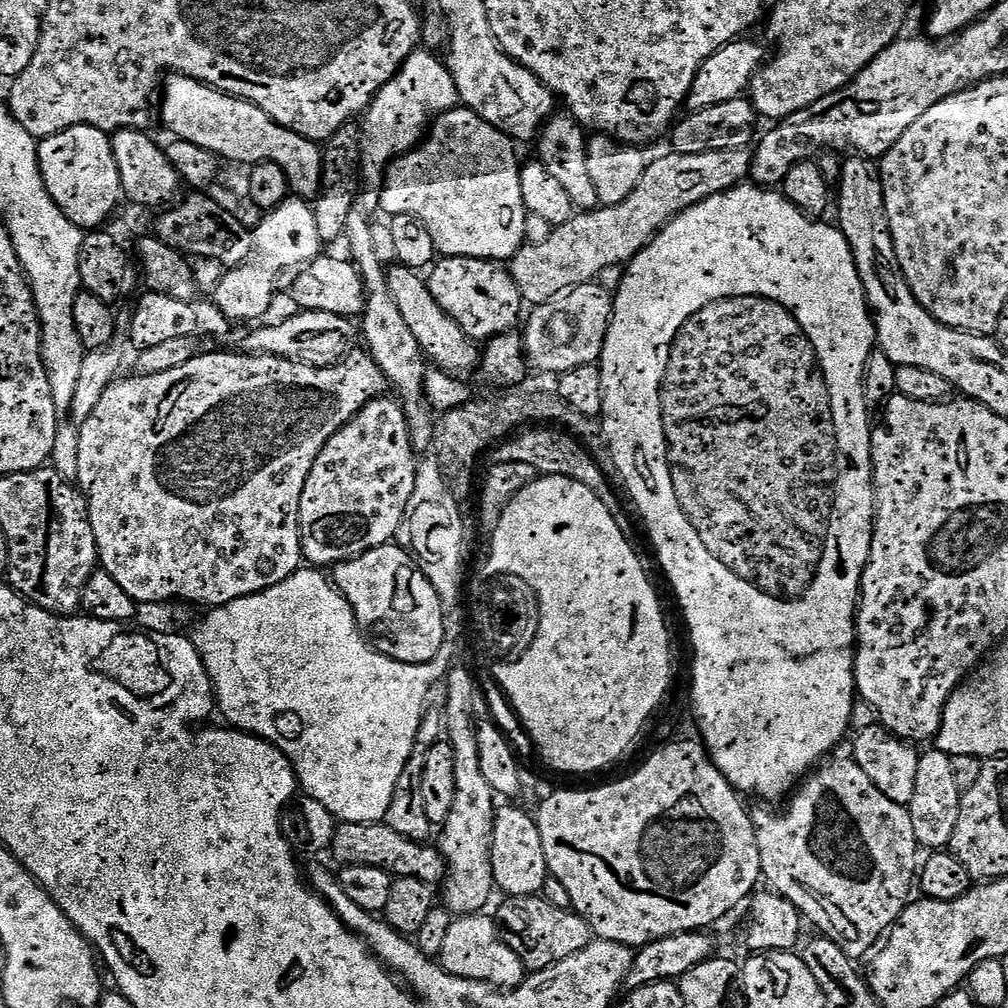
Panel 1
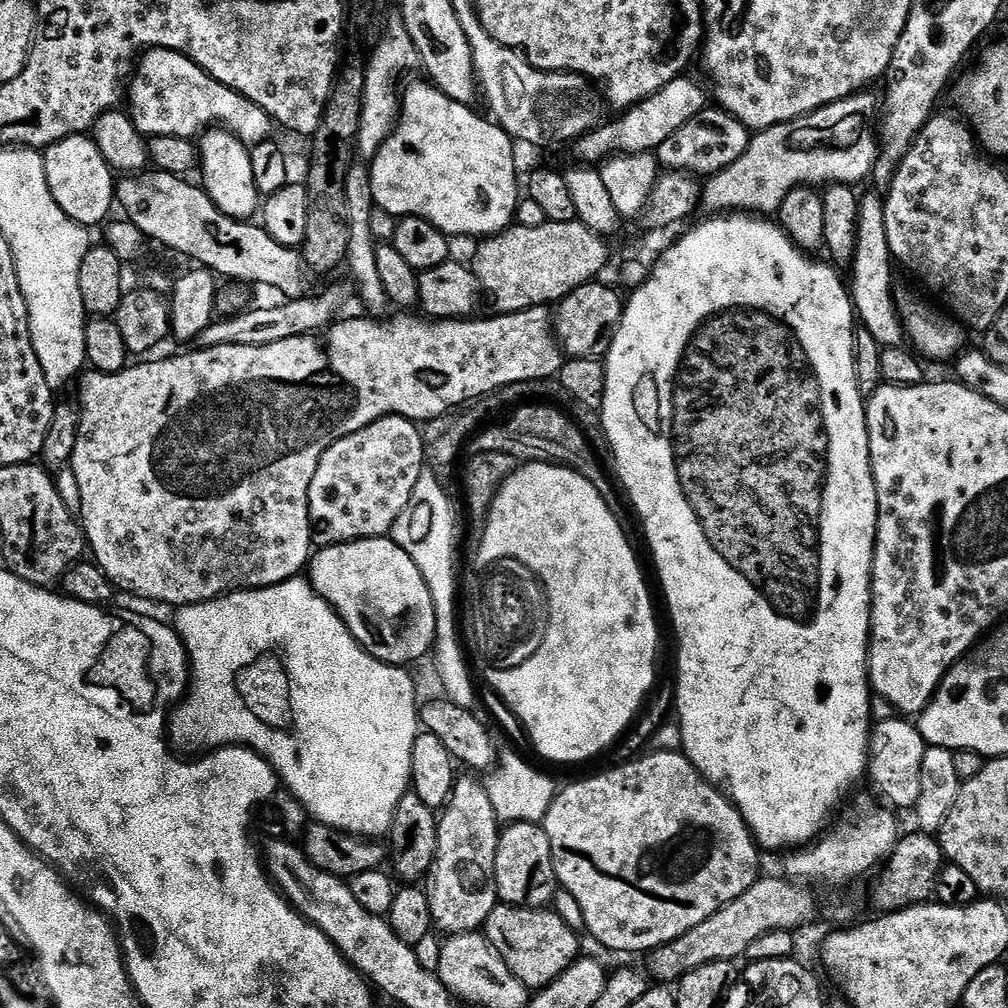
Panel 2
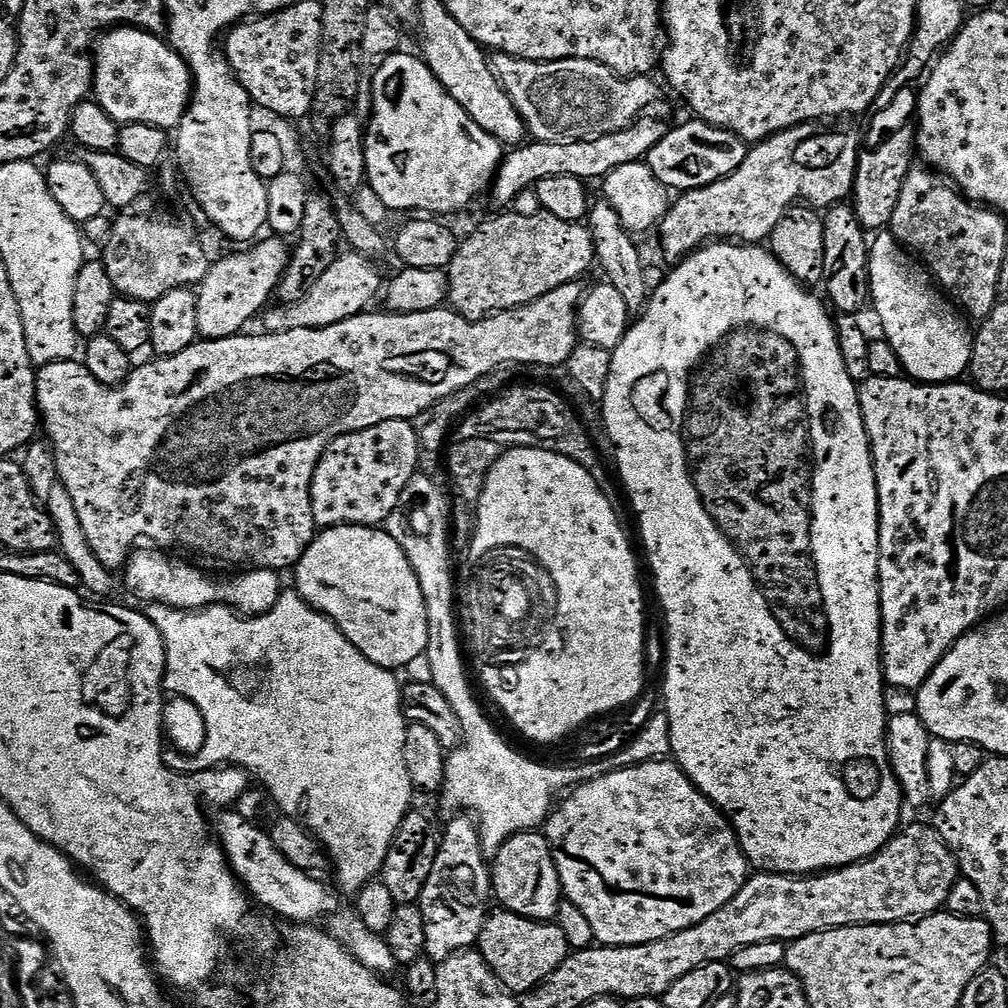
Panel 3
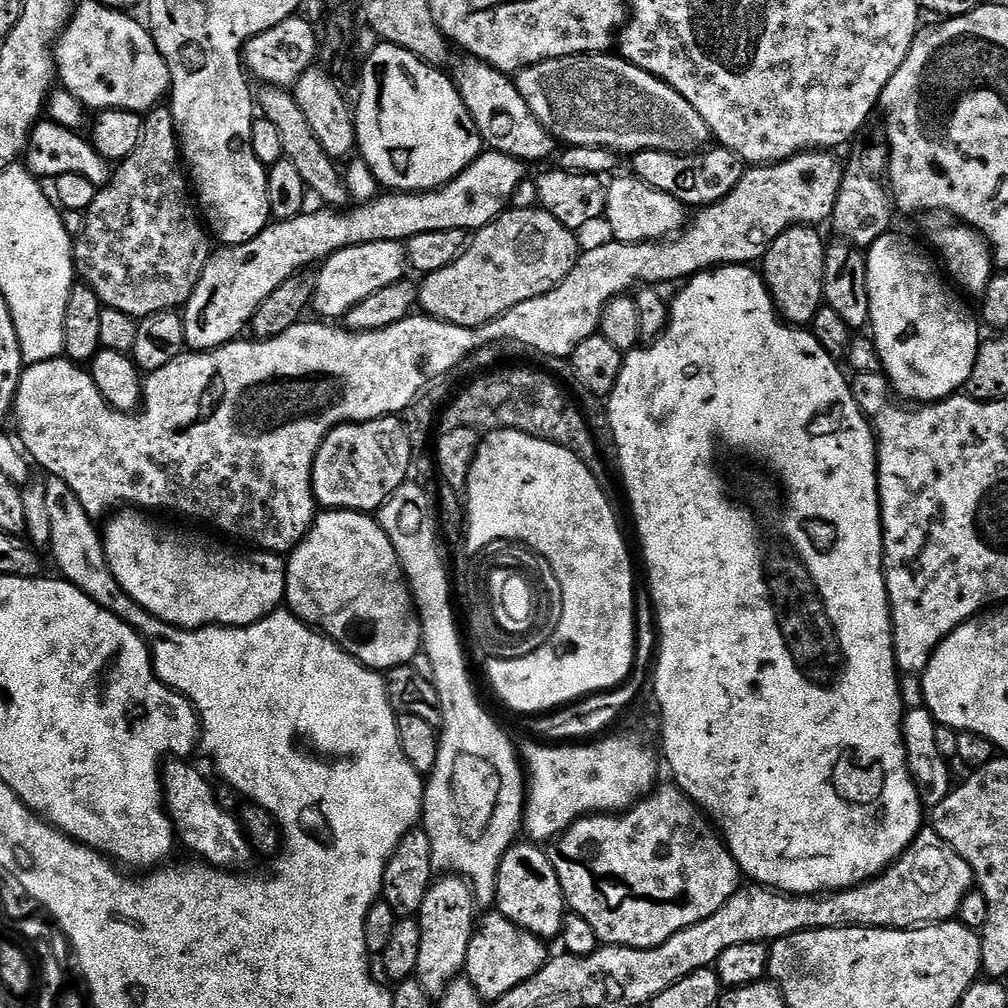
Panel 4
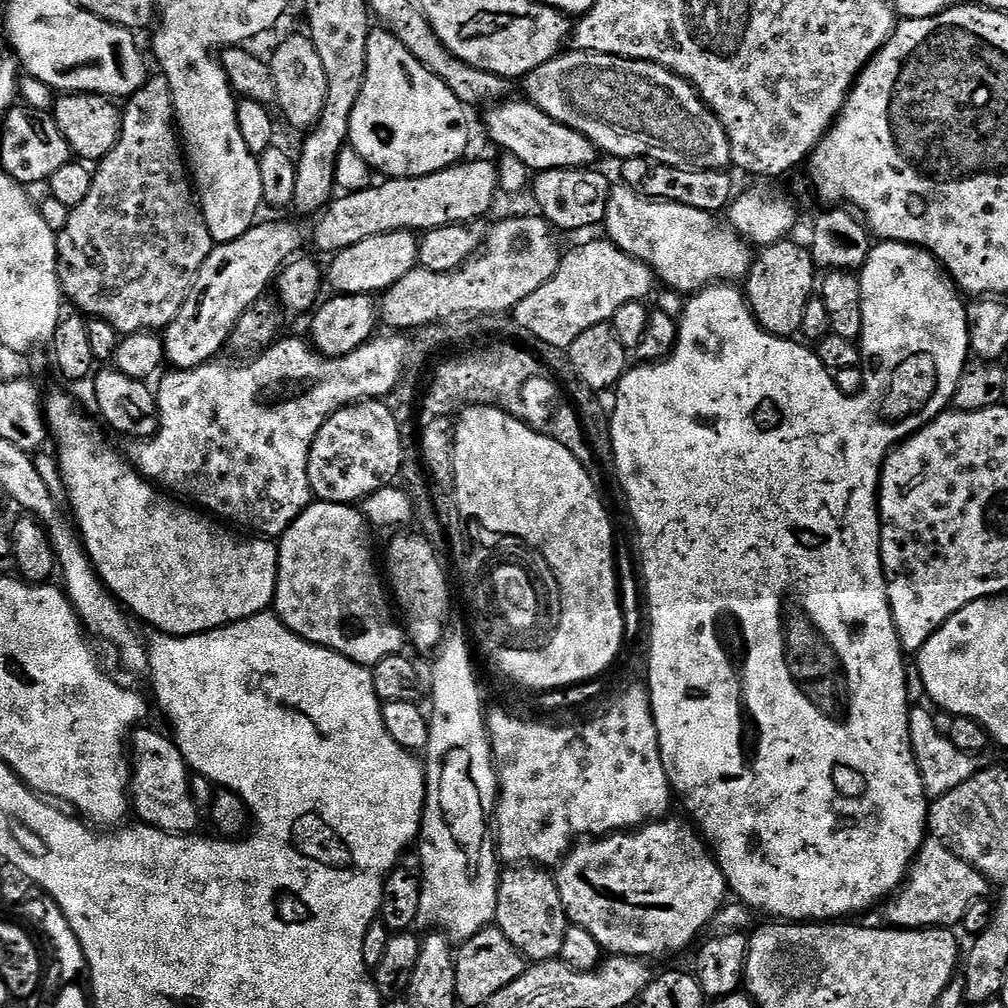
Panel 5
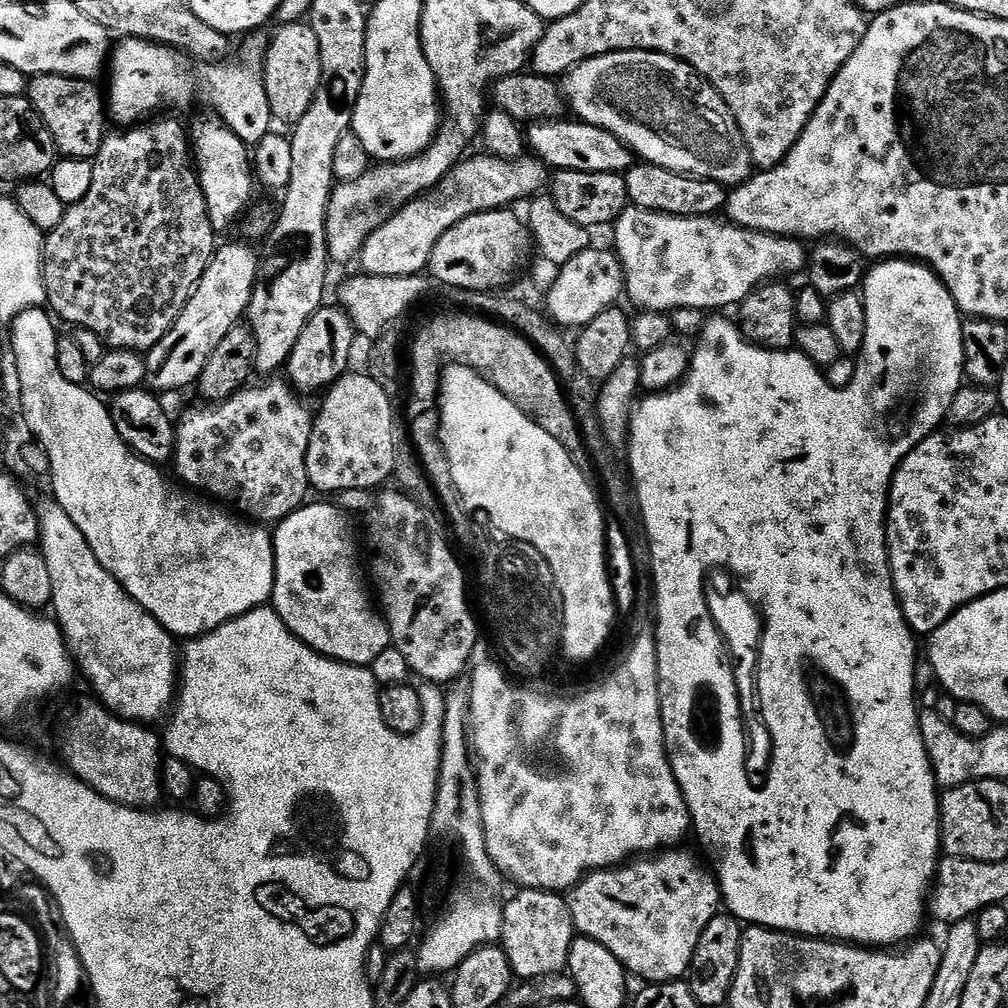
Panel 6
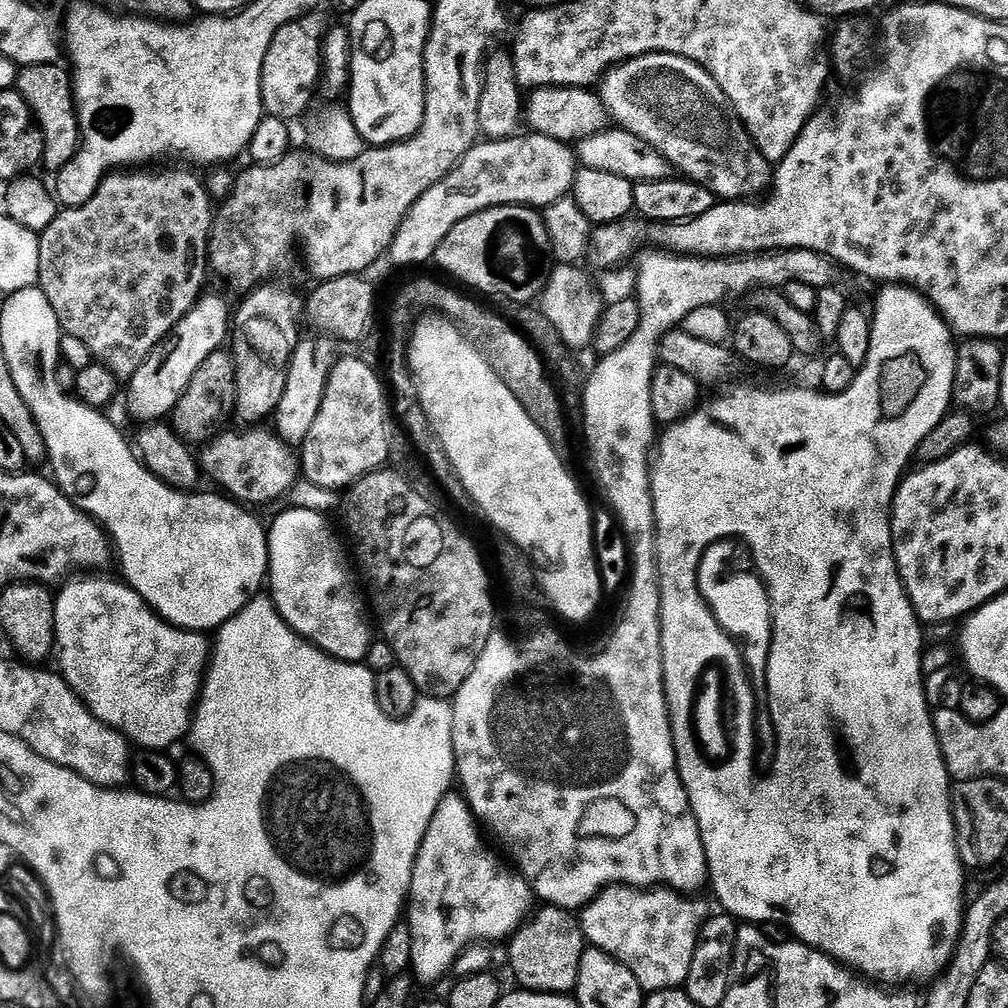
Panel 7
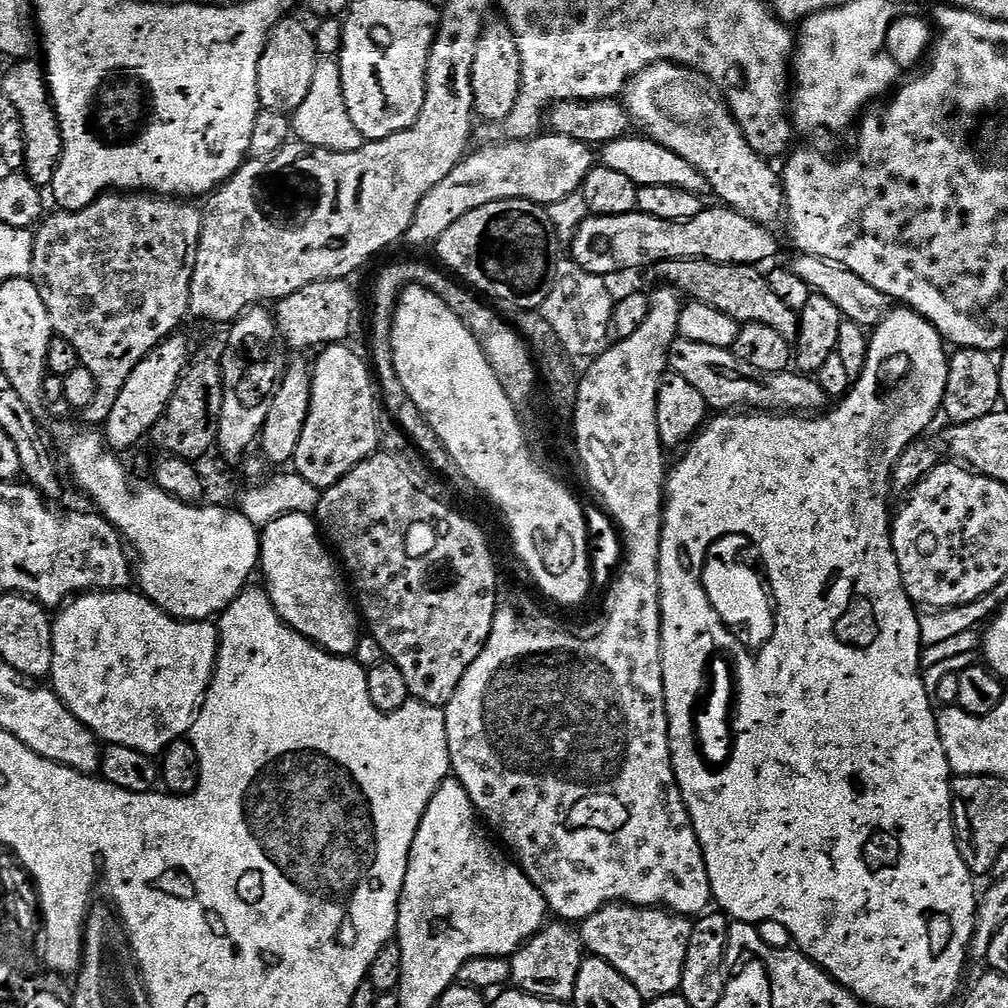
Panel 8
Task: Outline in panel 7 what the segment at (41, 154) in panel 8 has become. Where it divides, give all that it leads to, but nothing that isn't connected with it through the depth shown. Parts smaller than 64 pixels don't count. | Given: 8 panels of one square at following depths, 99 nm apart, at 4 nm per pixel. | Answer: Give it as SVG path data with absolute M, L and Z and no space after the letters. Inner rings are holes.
M63 63L55 64L30 64L19 69L19 76L16 79L15 91L27 102L28 108L37 124L40 132L44 135L44 159L43 167L48 167L52 174L65 168L71 162L76 153L80 151L82 143L80 139L80 120L76 116L76 93L74 91L74 76L67 67L63 68Z

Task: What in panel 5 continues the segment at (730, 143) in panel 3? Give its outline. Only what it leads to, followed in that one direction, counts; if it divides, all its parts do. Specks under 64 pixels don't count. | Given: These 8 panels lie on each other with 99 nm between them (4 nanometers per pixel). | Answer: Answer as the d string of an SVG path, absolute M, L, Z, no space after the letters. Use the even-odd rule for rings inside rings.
M630 156L623 161L620 176L623 187L633 188L650 200L678 202L682 206L694 206L694 210L702 210L720 214L727 209L734 199L732 180L724 170L694 170L693 168L675 168L669 164L657 164L643 156Z

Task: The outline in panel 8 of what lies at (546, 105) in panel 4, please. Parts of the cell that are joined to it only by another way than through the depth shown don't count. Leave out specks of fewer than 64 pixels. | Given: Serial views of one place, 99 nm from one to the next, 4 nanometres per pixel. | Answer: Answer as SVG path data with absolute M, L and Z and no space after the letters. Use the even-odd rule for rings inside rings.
M671 62L655 64L629 80L622 93L622 103L628 109L629 116L638 125L643 135L654 139L666 150L674 150L694 170L701 172L706 178L712 194L716 194L721 205L741 212L746 218L765 226L775 225L775 220L785 215L784 185L779 171L771 168L769 161L746 142L744 131L740 129L740 123L732 117L726 101L721 98L715 87L706 82L706 77L693 68L683 68L680 64Z

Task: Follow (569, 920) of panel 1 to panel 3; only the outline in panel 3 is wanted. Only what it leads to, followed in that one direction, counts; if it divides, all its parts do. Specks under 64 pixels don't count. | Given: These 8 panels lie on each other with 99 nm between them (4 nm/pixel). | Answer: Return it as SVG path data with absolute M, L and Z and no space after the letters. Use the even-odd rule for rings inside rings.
M501 907L489 911L487 918L484 919L478 941L478 951L500 983L513 994L531 992L544 980L548 980L550 974L554 974L554 970L558 970L558 966L562 966L562 962L570 954L566 934L562 934L562 930L556 923L546 920L531 920L525 916L507 912L505 908Z

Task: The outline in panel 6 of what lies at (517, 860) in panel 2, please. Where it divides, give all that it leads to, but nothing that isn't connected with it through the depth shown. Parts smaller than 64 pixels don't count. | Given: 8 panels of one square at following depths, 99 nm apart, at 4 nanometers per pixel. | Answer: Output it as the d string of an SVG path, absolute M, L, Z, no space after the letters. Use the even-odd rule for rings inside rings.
M520 888L509 900L503 901L502 907L504 921L500 944L512 967L513 977L526 981L561 975L567 969L570 946L578 935L572 925L567 899L558 892Z

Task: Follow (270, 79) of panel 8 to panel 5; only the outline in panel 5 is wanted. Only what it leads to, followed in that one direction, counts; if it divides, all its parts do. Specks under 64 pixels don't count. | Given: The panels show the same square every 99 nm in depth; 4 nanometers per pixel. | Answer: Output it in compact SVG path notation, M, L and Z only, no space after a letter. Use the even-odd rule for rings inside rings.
M307 34L288 36L270 56L270 63L274 87L278 90L275 107L280 108L290 127L310 130L318 122L322 106L326 106L326 69L322 66L322 58L318 58L318 50L314 50L314 42Z

